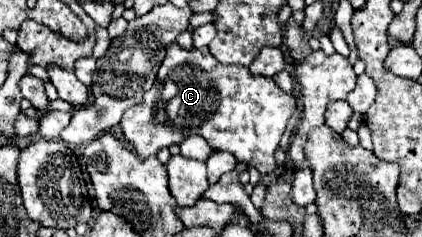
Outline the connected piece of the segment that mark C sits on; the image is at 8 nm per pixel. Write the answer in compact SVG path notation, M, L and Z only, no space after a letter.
M171 43L153 89L143 95L139 105L123 113L119 127L139 159L157 155L163 147L179 145L185 137L203 135L213 151L229 151L237 161L267 175L277 169L273 153L295 107L295 97L279 89L271 77L251 75L243 65L223 65L209 49L183 49Z

